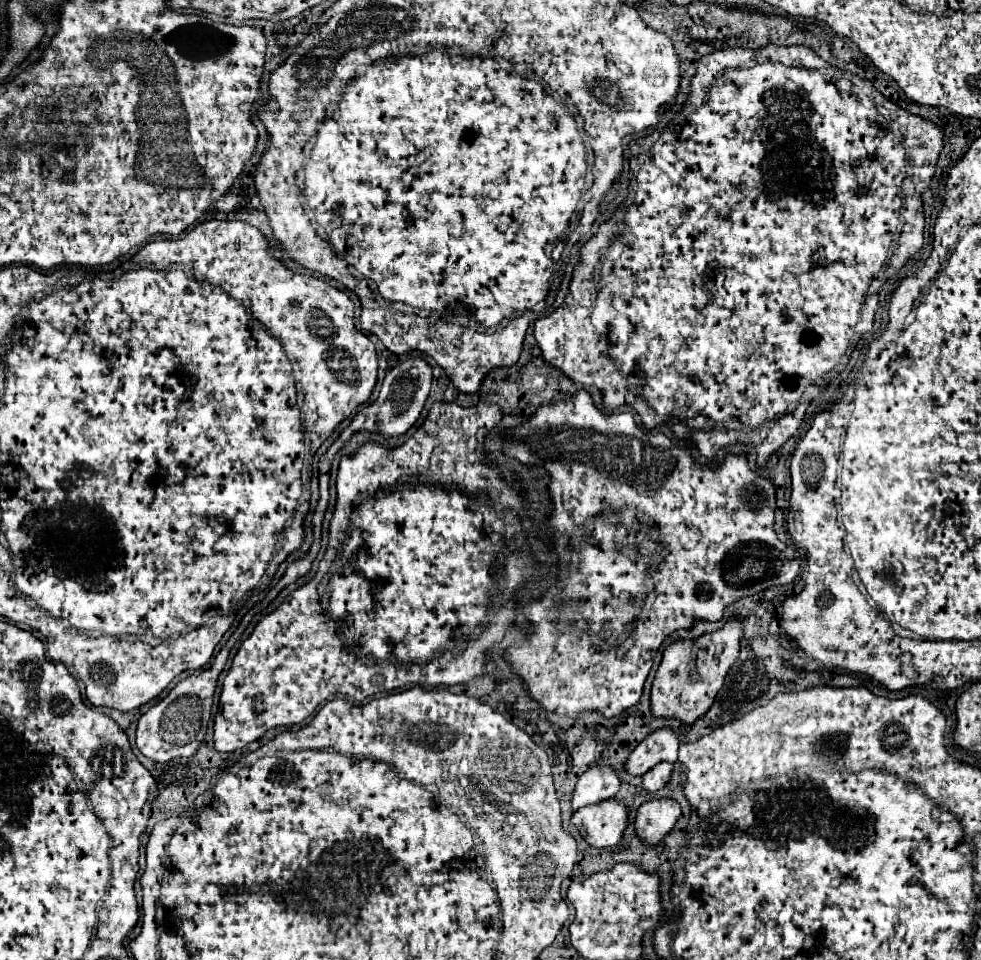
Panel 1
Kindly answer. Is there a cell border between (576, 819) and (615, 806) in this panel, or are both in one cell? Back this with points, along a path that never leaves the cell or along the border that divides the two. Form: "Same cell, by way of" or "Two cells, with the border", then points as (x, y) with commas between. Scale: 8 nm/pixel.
Same cell, by way of (577, 818)

